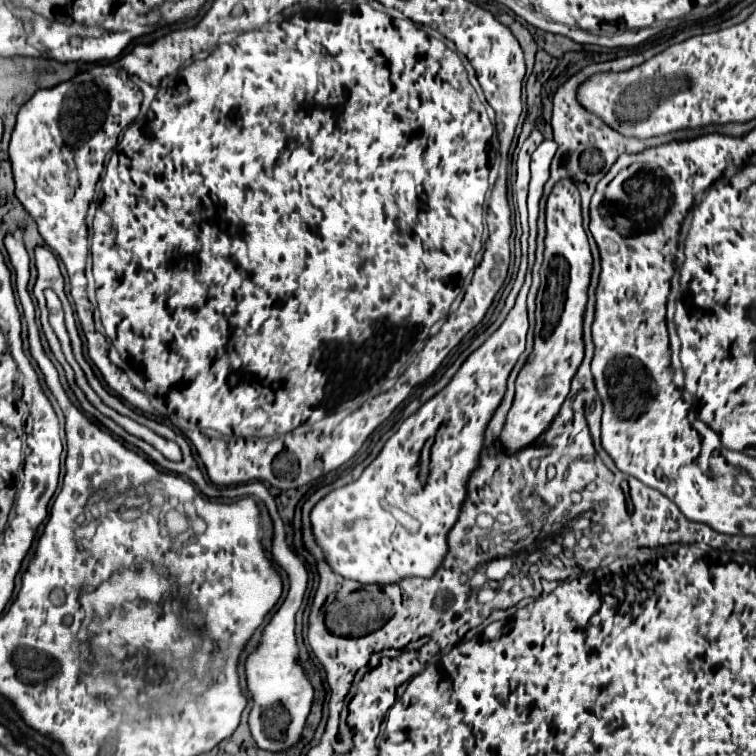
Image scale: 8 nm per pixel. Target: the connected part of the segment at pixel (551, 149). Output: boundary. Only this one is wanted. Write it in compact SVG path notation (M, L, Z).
M545 140L531 156L531 184L529 184L529 226L533 230L531 240L535 240L535 228L537 228L537 216L539 216L539 200L543 194L543 186L549 180L549 164L557 152L555 140Z

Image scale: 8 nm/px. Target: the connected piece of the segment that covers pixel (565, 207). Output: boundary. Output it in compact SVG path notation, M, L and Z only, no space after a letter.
M571 178L559 180L547 198L547 238L541 266L541 286L535 312L535 346L515 380L515 398L507 414L501 444L513 456L531 446L561 410L571 378L583 360L583 310L591 276L591 250L581 224L581 198Z

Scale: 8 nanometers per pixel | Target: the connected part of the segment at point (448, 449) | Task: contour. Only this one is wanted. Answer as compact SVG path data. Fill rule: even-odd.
M527 272L527 278L525 278L525 284L517 296L517 302L513 306L513 310L509 312L507 320L499 326L497 332L491 334L491 338L481 346L477 348L463 364L461 368L457 370L457 374L453 376L451 384L447 384L437 396L433 396L433 400L429 400L427 404L423 404L413 416L409 416L401 428L387 440L387 444L383 446L383 450L379 452L379 456L365 468L365 472L361 474L359 480L343 486L343 488L337 488L333 492L329 492L323 500L317 502L317 506L311 510L311 524L313 524L313 534L315 534L315 540L317 544L325 550L325 556L327 556L327 562L331 564L331 568L341 574L343 578L349 578L349 580L357 580L361 584L393 584L393 582L399 582L403 578L409 578L409 576L431 576L435 574L435 568L439 566L439 560L443 560L443 552L447 552L447 532L451 530L451 524L455 524L455 520L459 518L459 504L463 504L463 496L467 496L465 492L465 484L467 484L467 476L471 476L471 468L475 468L477 460L475 456L479 456L479 444L483 444L483 428L487 428L487 420L491 420L491 412L495 412L495 408L499 406L499 400L503 400L503 392L505 392L505 386L507 386L507 376L511 372L511 368L515 366L517 358L523 354L525 350L525 334L527 334L527 328L529 328L529 322L527 322L527 304L525 304L525 298L527 298L527 292L529 292L529 286L531 286L531 272ZM437 436L433 448L431 448L431 468L429 468L429 480L425 484L421 484L419 480L419 464L421 464L421 450L423 450L423 444Z

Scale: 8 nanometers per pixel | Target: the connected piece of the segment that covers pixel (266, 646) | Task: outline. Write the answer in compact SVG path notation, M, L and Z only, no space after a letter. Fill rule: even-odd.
M35 246L35 264L37 264L37 282L35 282L35 290L33 290L33 292L35 292L35 298L39 300L39 304L45 304L45 296L39 296L39 292L43 292L45 288L55 290L55 294L61 298L61 302L63 302L62 307L63 310L65 310L65 325L69 338L71 338L71 346L73 346L75 360L77 360L79 366L83 368L83 372L85 372L85 376L87 376L91 388L95 390L95 394L99 394L99 398L101 398L107 406L111 406L113 410L117 410L119 414L129 416L131 420L135 420L135 422L139 422L139 424L151 428L153 432L161 434L163 438L177 442L177 444L181 446L181 450L183 450L183 462L165 460L165 456L163 456L161 452L157 452L151 444L143 442L143 440L137 438L137 436L131 436L131 434L125 432L119 424L115 424L113 420L109 420L107 416L103 416L99 410L95 412L95 406L89 404L89 400L85 398L85 394L81 392L81 388L75 384L75 380L71 380L71 390L75 392L75 396L77 396L81 408L83 408L85 412L93 414L93 416L95 416L105 428L109 428L113 434L117 434L117 436L121 436L125 442L129 442L129 444L141 448L141 450L143 450L151 460L155 460L159 466L163 466L163 468L167 468L167 470L171 470L171 472L175 472L175 474L185 474L185 476L189 476L189 480L193 480L205 496L209 496L209 498L241 498L241 496L255 496L255 498L258 498L258 501L265 503L274 528L273 560L275 560L281 568L285 568L285 572L289 574L289 594L287 594L285 602L281 604L281 608L279 608L279 610L275 612L275 616L271 618L271 622L267 624L267 628L263 630L261 646L247 658L247 664L245 664L247 684L249 684L249 692L253 694L253 704L255 704L255 706L251 708L251 714L249 714L249 726L251 726L251 734L253 734L253 738L255 738L255 744L257 744L261 750L267 750L267 752L283 752L283 750L293 748L293 746L301 740L301 736L303 736L303 728L305 728L305 724L307 724L307 716L309 716L311 704L313 704L313 686L311 686L311 682L307 680L307 676L305 676L305 672L303 672L303 667L299 661L297 638L295 638L295 614L297 614L297 610L299 610L299 606L301 606L303 602L309 576L307 576L305 562L295 553L287 542L285 542L285 538L287 538L285 524L279 515L274 497L261 482L248 482L247 484L231 486L231 490L211 486L211 484L205 480L205 476L201 474L197 462L193 460L189 442L187 442L181 434L177 434L173 428L169 428L169 426L165 426L165 424L159 424L159 422L155 422L155 420L149 420L149 418L143 416L143 414L133 412L133 410L127 408L117 396L109 394L109 392L101 386L101 382L97 380L97 376L93 374L91 366L85 362L83 352L81 352L81 338L79 338L79 332L77 332L77 326L75 326L73 308L71 308L71 304L69 304L69 300L67 300L67 296L65 296L65 292L63 292L63 276L61 276L59 262L57 262L55 254L53 254L49 248L45 248L45 246Z

